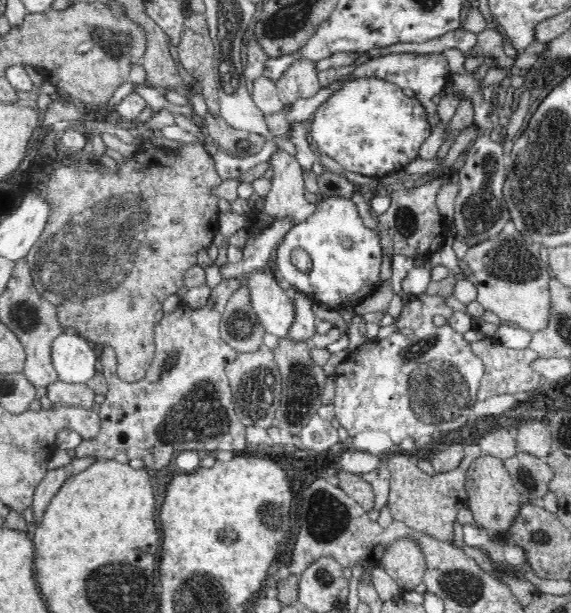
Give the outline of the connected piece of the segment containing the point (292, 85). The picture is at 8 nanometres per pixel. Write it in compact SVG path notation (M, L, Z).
M298 60L277 82L277 93L283 105L295 100L313 97L322 87L313 60Z

